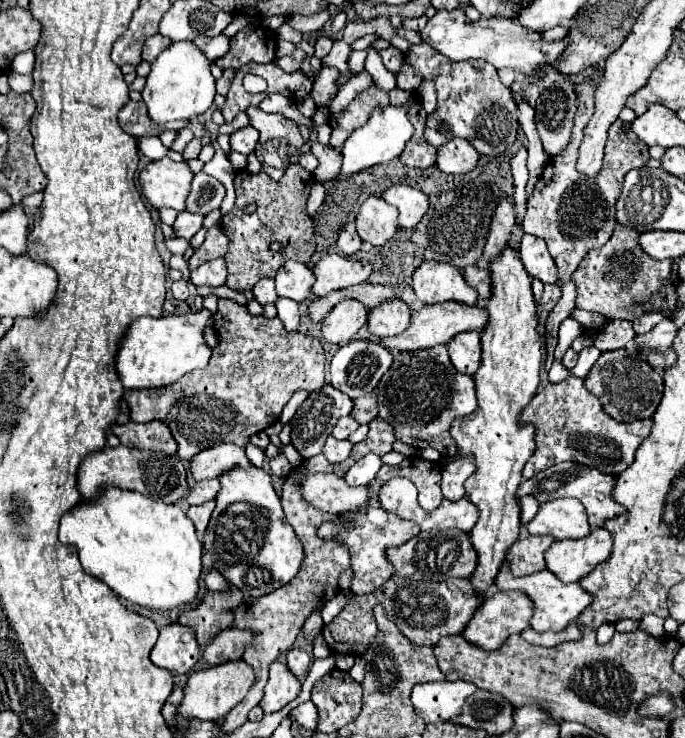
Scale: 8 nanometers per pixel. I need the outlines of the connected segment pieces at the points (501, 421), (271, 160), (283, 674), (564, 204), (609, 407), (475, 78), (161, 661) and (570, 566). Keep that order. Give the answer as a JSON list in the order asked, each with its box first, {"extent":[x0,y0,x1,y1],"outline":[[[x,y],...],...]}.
[{"extent":[450,246,542,596],"outline":[[[512,246],[490,264],[490,272],[494,276],[494,294],[486,306],[490,322],[482,332],[482,368],[474,374],[478,410],[466,418],[454,420],[450,430],[460,456],[472,456],[476,464],[476,472],[468,478],[468,486],[464,488],[468,500],[480,512],[480,518],[470,532],[472,546],[478,552],[478,566],[468,578],[480,596],[488,594],[508,548],[520,536],[522,522],[516,492],[522,482],[522,470],[536,452],[536,428],[534,424],[524,424],[520,416],[536,394],[542,368],[538,312],[530,276]]]},{"extent":[246,106,304,180],"outline":[[[258,106],[246,110],[250,116],[250,124],[260,132],[260,140],[256,144],[256,156],[264,166],[264,172],[272,180],[280,180],[282,172],[290,164],[290,158],[300,152],[304,138],[296,126],[296,122],[284,118],[282,114],[262,112]]]},{"extent":[260,662,302,712],"outline":[[[282,662],[270,664],[270,678],[264,688],[264,698],[260,700],[260,708],[264,712],[278,712],[288,706],[302,690],[300,680],[288,670]]]},{"extent":[524,68,650,282],"outline":[[[596,68],[590,80],[582,82],[576,86],[576,96],[578,96],[578,112],[574,118],[574,140],[562,156],[550,160],[548,168],[550,174],[544,178],[546,184],[542,186],[542,178],[534,188],[534,194],[528,202],[528,210],[524,214],[524,232],[534,234],[538,238],[544,238],[548,244],[548,252],[554,258],[558,266],[558,282],[570,282],[572,272],[578,268],[582,258],[588,254],[592,248],[604,246],[610,236],[616,222],[616,200],[622,194],[622,184],[624,176],[632,168],[642,168],[650,160],[648,154],[648,144],[644,144],[632,130],[630,122],[618,120],[614,128],[610,128],[608,134],[608,146],[606,146],[606,156],[604,156],[604,166],[596,176],[584,176],[576,170],[578,162],[578,148],[584,136],[584,128],[588,120],[594,114],[594,92],[602,80],[602,70]]]},{"extent":[586,348,664,422],"outline":[[[624,348],[602,352],[594,368],[586,378],[586,388],[598,396],[606,408],[606,412],[618,422],[652,418],[664,392],[664,380],[658,370],[654,370],[642,354],[628,352]]]},{"extent":[406,42,518,156],"outline":[[[420,42],[406,52],[406,64],[412,66],[422,78],[428,78],[436,84],[438,106],[428,114],[426,122],[426,140],[432,146],[442,146],[452,138],[466,138],[478,148],[480,154],[496,156],[506,152],[518,134],[518,106],[510,88],[498,80],[498,72],[492,64],[484,60],[464,60],[456,62],[434,50],[430,44]]]},{"extent":[150,624,200,674],"outline":[[[168,624],[160,628],[160,638],[152,648],[150,660],[158,668],[176,674],[188,674],[200,658],[200,646],[194,630],[182,624]]]},{"extent":[546,528,612,582],"outline":[[[594,528],[580,540],[554,542],[546,552],[546,566],[562,582],[580,582],[612,552],[612,534],[606,528]]]}]

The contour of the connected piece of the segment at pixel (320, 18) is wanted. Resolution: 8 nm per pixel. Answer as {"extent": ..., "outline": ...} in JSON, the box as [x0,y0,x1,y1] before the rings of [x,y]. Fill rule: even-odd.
{"extent":[286,10,330,34],"outline":[[[326,10],[326,12],[314,14],[314,16],[288,16],[286,22],[288,22],[294,30],[298,30],[298,32],[302,32],[302,34],[314,34],[314,32],[318,32],[318,30],[324,28],[328,16],[330,16],[330,14],[328,14],[328,10]]]}

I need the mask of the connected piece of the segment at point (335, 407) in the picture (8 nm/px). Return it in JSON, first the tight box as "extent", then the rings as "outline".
{"extent":[292,384,354,460],"outline":[[[326,384],[324,388],[320,388],[318,392],[312,392],[306,402],[298,408],[296,412],[296,420],[292,424],[292,444],[296,446],[296,450],[300,452],[300,456],[304,460],[316,456],[322,452],[322,446],[326,442],[326,438],[332,434],[338,418],[348,416],[354,408],[354,402],[350,396],[346,396],[344,392],[338,392],[334,386]]]}

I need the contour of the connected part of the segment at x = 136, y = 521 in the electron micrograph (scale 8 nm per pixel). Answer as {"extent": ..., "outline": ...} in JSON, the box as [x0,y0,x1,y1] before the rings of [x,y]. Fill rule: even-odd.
{"extent":[60,488,204,612],"outline":[[[108,488],[98,502],[82,500],[78,508],[70,510],[60,520],[60,542],[74,544],[82,568],[108,584],[120,598],[152,612],[168,612],[180,606],[192,606],[198,598],[198,580],[202,576],[204,546],[198,540],[194,522],[184,514],[180,506],[164,504],[162,500],[150,500],[138,492],[126,492]]]}

